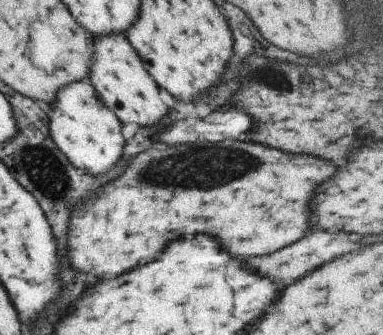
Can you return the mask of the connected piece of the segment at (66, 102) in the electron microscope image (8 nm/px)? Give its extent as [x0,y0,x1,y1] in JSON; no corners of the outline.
[48,80,124,176]

